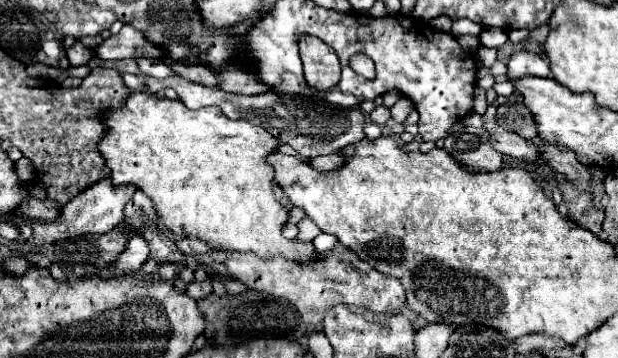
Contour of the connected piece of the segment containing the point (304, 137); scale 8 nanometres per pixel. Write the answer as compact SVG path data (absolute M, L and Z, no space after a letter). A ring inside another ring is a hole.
M147 78L149 92L159 92L163 88L173 88L177 92L177 98L191 110L203 108L203 106L217 106L221 112L231 120L249 120L251 124L257 124L265 128L271 136L277 140L289 144L295 152L299 152L305 158L317 158L325 154L335 154L347 144L353 144L355 140L365 138L363 124L365 116L359 108L339 108L333 104L327 104L319 98L307 98L307 96L287 96L287 94L255 94L255 96L241 96L241 94L229 94L223 90L217 90L211 94L207 86L189 82L185 78L167 78L167 80L155 80Z

